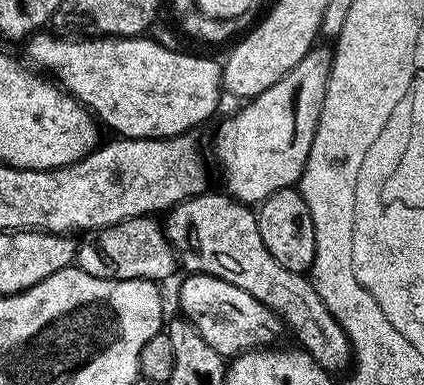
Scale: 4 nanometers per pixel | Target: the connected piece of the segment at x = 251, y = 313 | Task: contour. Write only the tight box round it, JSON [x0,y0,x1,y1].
[180,272,285,358]

